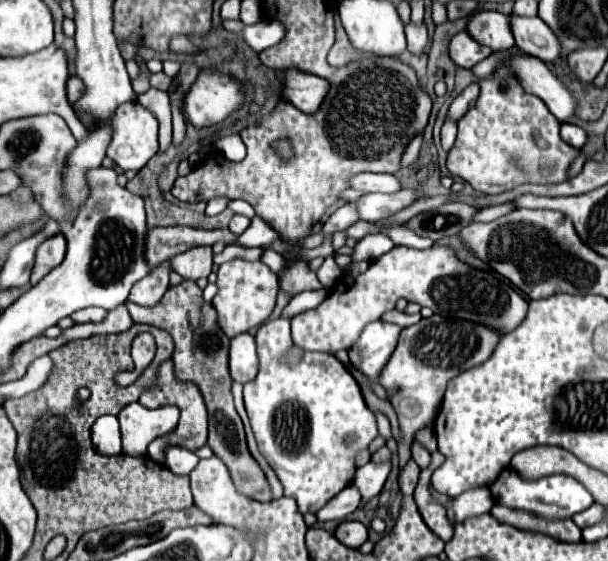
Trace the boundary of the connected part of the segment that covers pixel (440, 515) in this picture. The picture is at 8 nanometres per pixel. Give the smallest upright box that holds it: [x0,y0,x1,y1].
[413,450,453,541]

